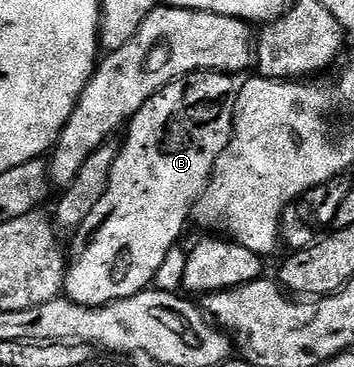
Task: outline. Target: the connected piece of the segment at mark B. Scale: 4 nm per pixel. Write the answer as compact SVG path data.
M196 72L175 83L165 86L126 125L127 137L123 149L118 149L107 183L107 193L97 202L94 212L87 217L86 227L95 228L87 245L79 252L75 261L70 261L65 272L65 296L75 304L86 308L100 308L118 300L129 298L144 291L147 284L159 272L167 260L171 247L179 240L183 227L189 224L189 217L203 189L207 187L209 170L214 169L225 141L231 135L233 116L230 111L219 112L228 107L230 97L236 91L230 75L213 72Z

